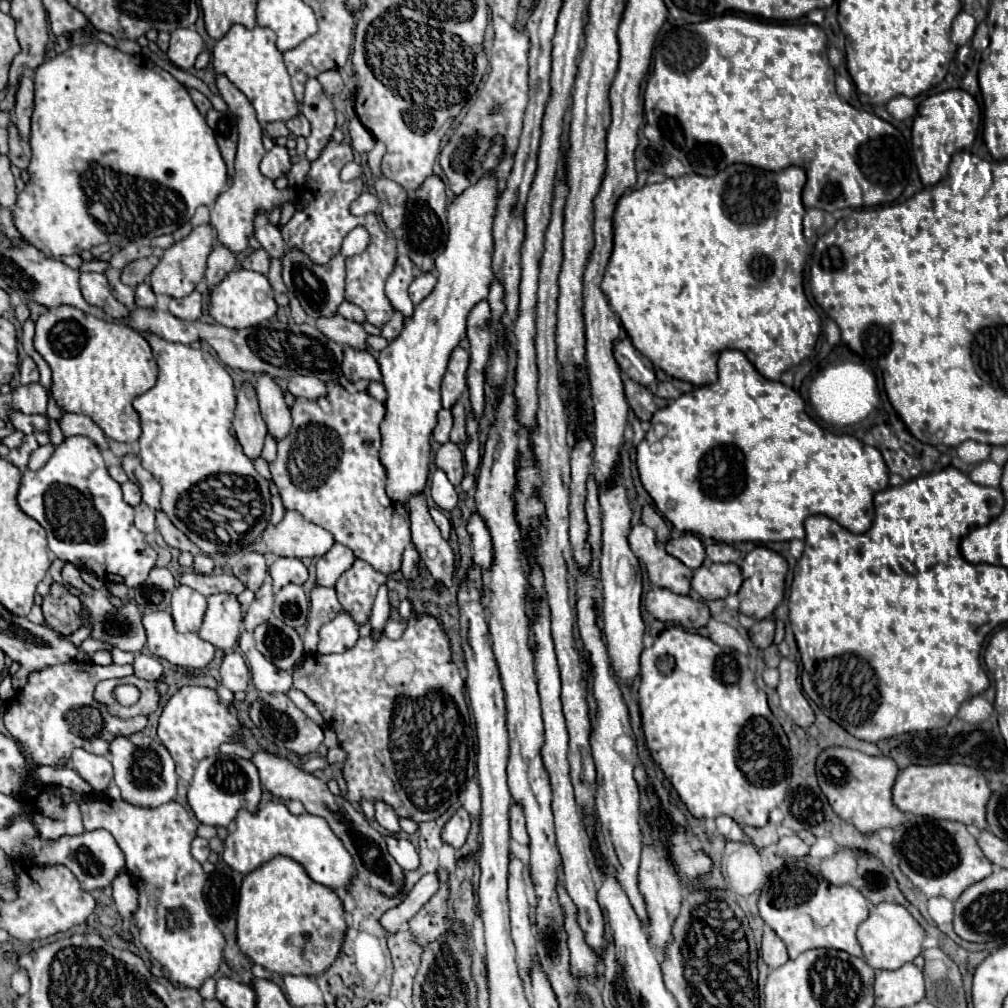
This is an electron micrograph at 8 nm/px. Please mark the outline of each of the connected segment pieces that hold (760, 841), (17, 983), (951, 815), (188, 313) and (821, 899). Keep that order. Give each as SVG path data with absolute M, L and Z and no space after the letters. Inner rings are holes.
M771 822L765 824L763 828L743 826L743 832L745 832L745 836L747 836L755 846L759 846L759 848L765 848L765 846L777 842L777 828L775 828Z
M23 968L13 974L11 986L13 986L13 990L15 990L17 994L25 994L25 992L29 990L29 976L27 976L27 972L23 972Z
M911 764L899 772L893 786L893 804L901 812L941 820L957 820L963 824L975 824L979 828L987 828L985 806L989 796L991 790L987 786L985 776L979 770L965 764Z
M195 290L185 298L173 298L169 302L169 312L181 320L199 320L201 318L201 294Z
M789 858L783 868L775 870L759 896L757 908L765 924L771 926L775 934L785 942L791 960L811 948L835 948L863 958L855 930L869 914L867 898L861 896L861 892L857 892L853 886L829 884L805 860Z

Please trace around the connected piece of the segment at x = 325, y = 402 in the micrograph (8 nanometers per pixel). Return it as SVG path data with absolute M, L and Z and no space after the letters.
M325 382L327 394L317 400L295 398L291 406L293 426L285 438L277 442L277 458L269 464L273 482L279 488L283 506L287 510L297 510L307 520L323 526L333 534L333 538L351 548L353 554L383 574L395 574L401 568L401 554L411 542L409 532L409 512L405 506L395 504L387 496L387 472L379 460L381 448L381 422L385 418L385 406L377 402L369 390L349 392L339 382Z

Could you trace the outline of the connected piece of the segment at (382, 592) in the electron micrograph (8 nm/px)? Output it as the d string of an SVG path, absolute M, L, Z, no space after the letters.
M383 584L377 592L377 598L375 598L375 604L373 604L373 612L371 612L371 628L373 628L373 634L379 636L385 622L389 618L389 600L387 600L387 586Z

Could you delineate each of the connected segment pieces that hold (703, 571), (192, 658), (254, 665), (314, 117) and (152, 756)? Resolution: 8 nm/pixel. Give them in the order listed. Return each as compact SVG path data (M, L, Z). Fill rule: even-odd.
M705 562L701 568L693 572L691 588L703 600L717 600L717 598L727 598L729 594L737 594L741 582L743 578L737 564Z
M147 612L143 616L147 646L151 654L185 670L203 670L215 656L215 646L201 640L199 634L181 634L173 628L169 612Z
M243 632L239 638L239 648L243 650L249 668L251 668L251 676L253 676L253 684L261 690L261 692L289 692L293 678L291 672L287 670L279 670L273 662L269 662L255 646L253 646L253 634Z
M307 78L305 82L305 98L301 112L311 122L311 136L307 138L307 160L313 162L331 140L331 134L335 130L333 104L325 96L323 86L317 78Z
M137 732L131 736L117 736L109 744L109 758L115 772L115 784L121 790L125 802L143 808L157 808L171 802L177 794L177 772L169 750L163 742Z

